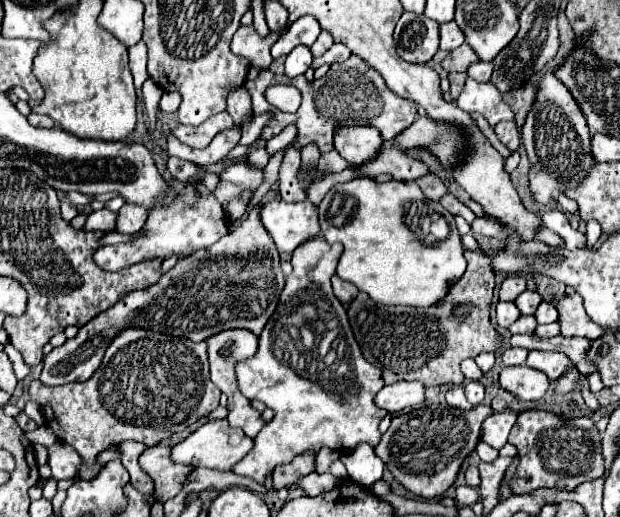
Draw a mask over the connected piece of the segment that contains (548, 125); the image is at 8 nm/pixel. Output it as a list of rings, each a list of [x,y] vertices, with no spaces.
[[[551,72],[543,74],[537,82],[537,96],[521,128],[521,140],[531,160],[531,192],[541,204],[549,204],[555,192],[575,188],[595,164],[589,152],[589,126],[585,116],[571,92]]]

